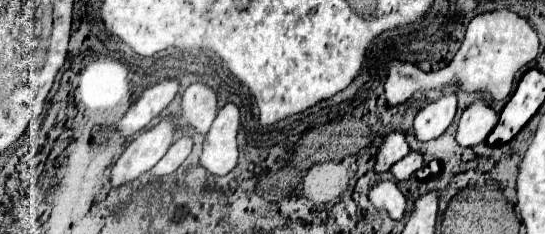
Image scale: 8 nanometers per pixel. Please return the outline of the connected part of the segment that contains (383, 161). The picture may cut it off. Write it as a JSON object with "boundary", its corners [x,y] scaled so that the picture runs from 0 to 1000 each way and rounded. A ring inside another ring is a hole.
{"boundary":[[[738,551],[716,560],[694,628],[686,731],[690,739],[712,731],[719,714],[719,697],[727,697],[741,662],[749,662],[749,645],[752,645],[752,628],[749,628],[749,603],[745,603],[745,560],[738,560]]]}

